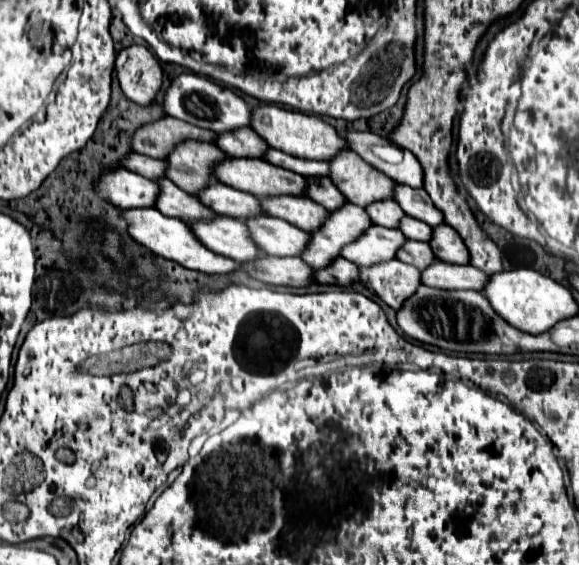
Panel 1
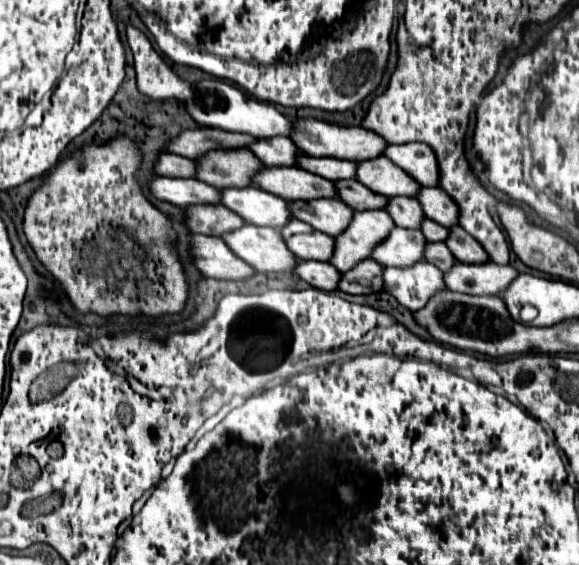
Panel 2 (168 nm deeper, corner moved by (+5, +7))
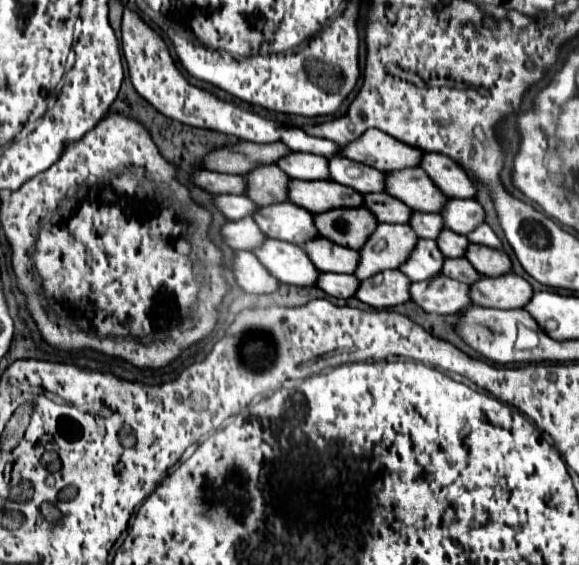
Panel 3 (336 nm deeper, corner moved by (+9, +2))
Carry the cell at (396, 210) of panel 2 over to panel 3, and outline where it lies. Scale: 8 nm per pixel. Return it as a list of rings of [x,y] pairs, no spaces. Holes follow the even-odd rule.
[[[418,211],[412,213],[408,225],[414,227],[414,233],[422,239],[436,239],[444,227],[442,217],[438,213],[418,213]]]

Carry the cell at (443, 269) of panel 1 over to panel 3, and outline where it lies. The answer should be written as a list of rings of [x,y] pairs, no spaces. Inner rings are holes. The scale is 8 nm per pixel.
[[[504,273],[498,277],[482,277],[470,285],[468,295],[474,305],[496,309],[520,309],[528,303],[532,287],[516,273]]]

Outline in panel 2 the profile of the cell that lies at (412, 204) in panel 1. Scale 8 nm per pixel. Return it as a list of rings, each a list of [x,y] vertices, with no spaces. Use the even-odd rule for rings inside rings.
[[[422,188],[416,198],[418,202],[422,202],[426,218],[440,222],[446,228],[458,224],[458,216],[460,216],[458,204],[442,188]]]

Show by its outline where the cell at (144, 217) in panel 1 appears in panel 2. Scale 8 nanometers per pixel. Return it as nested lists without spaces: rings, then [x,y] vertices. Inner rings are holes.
[[[196,234],[192,236],[190,244],[194,246],[194,256],[196,256],[194,264],[208,278],[242,282],[256,274],[256,270],[250,264],[246,264],[242,258],[238,258],[222,238]]]

